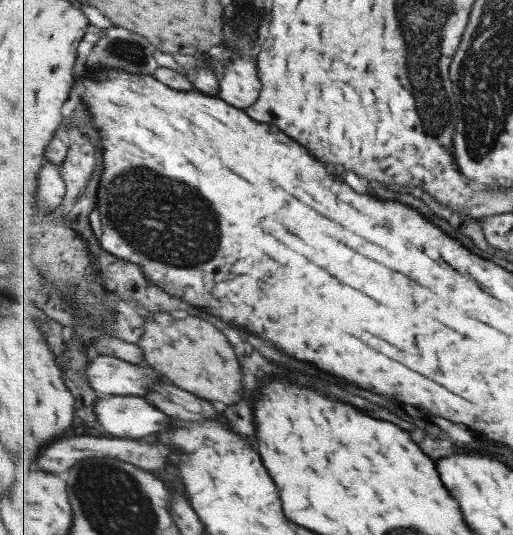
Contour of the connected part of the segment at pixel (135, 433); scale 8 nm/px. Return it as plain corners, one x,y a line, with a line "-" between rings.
112,395
109,399
96,398
93,404
97,413
99,423
113,435
117,437
129,437
129,439
141,439
153,433
159,433
161,429
169,427
171,419
159,411
155,405
147,398
134,395

